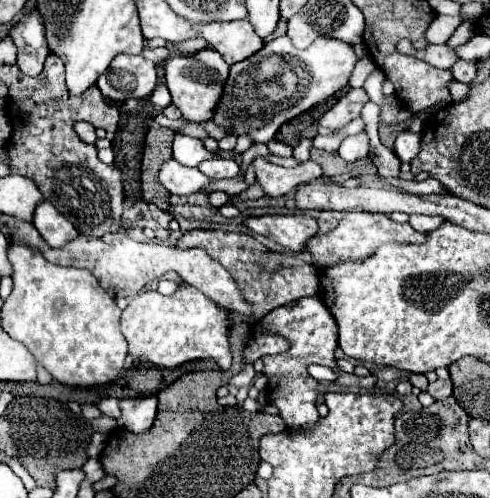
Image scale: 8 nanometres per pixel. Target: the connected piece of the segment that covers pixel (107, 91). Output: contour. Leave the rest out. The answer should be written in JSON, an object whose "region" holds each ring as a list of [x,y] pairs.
{"region":[[[116,55],[110,67],[98,77],[96,85],[104,97],[114,99],[114,101],[124,101],[130,97],[142,99],[142,97],[148,97],[152,89],[156,87],[156,67],[152,61],[144,59],[142,55]]]}

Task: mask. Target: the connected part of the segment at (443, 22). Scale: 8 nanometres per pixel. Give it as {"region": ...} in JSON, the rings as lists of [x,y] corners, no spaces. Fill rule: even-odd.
{"region":[[[436,15],[430,27],[426,29],[426,41],[428,43],[446,43],[454,29],[460,25],[460,17],[448,17],[448,15]]]}

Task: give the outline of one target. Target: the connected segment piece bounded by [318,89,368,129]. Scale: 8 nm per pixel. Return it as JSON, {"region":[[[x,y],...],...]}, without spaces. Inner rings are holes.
{"region":[[[350,89],[330,111],[326,111],[318,119],[318,125],[330,127],[330,129],[340,129],[360,115],[366,101],[368,101],[368,95],[364,89]]]}

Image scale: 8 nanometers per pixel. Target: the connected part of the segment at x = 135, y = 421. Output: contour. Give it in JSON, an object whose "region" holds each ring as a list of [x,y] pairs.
{"region":[[[156,395],[122,399],[120,401],[122,417],[118,419],[118,425],[124,429],[130,429],[134,433],[144,433],[146,429],[152,427],[154,419],[156,419],[156,405],[158,405]]]}

